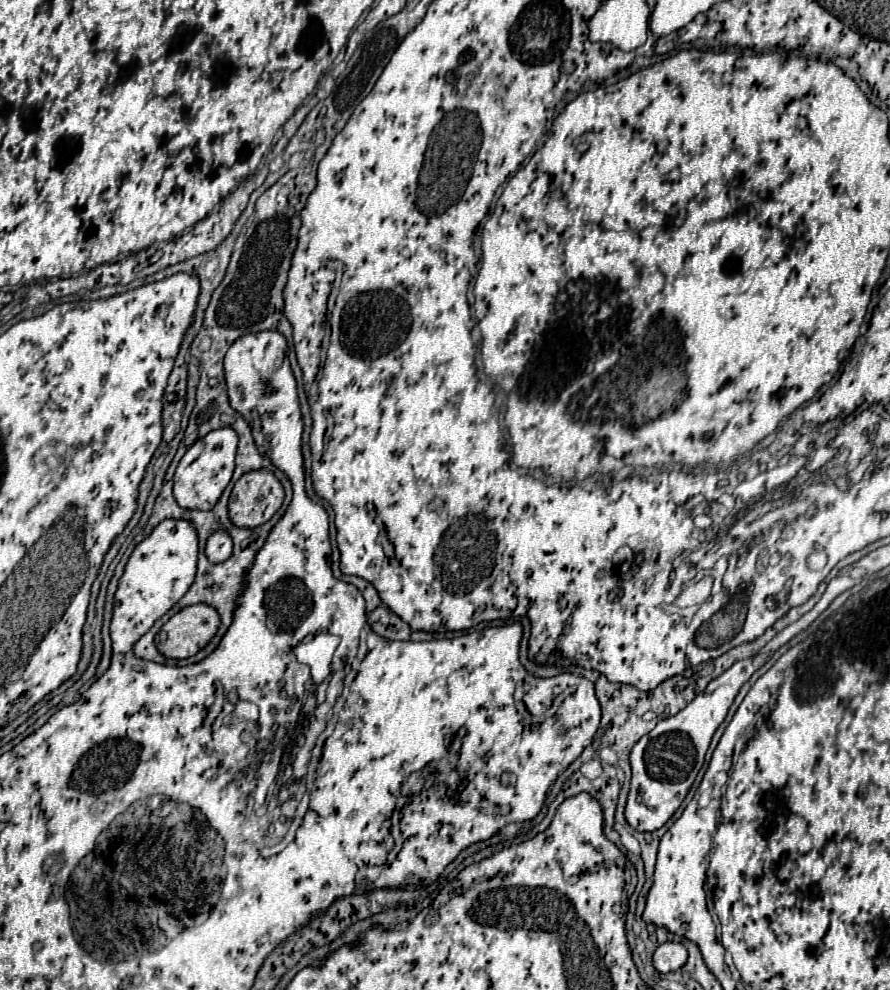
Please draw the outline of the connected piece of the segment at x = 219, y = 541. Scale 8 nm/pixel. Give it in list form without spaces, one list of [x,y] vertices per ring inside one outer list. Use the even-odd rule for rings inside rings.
[[[216,531],[210,535],[208,545],[206,545],[206,557],[212,563],[222,563],[232,557],[232,539],[226,535],[226,531]]]

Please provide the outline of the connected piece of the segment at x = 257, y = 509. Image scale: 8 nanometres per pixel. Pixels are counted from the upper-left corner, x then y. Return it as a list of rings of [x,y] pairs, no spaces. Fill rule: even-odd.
[[[248,471],[232,489],[228,515],[236,527],[258,527],[278,511],[282,501],[284,489],[272,471]]]

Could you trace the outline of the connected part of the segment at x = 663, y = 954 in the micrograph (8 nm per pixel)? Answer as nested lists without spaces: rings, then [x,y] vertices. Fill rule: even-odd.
[[[664,943],[654,951],[652,963],[658,973],[678,971],[686,963],[686,947],[682,943]]]

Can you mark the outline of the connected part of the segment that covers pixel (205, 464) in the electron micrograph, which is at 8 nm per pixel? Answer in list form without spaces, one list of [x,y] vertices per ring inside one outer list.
[[[222,427],[222,429],[210,431],[206,437],[198,439],[186,451],[186,455],[180,459],[174,473],[174,497],[180,507],[186,507],[186,509],[212,509],[214,507],[234,473],[236,445],[238,445],[236,431],[230,427]]]

